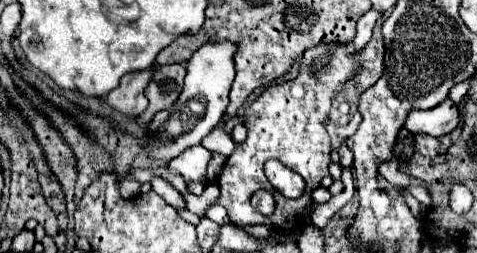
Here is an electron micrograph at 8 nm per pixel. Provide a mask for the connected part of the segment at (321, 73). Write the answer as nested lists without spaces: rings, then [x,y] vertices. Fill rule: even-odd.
[[[316,46],[304,54],[300,76],[292,82],[274,84],[266,88],[246,110],[246,128],[248,138],[244,144],[236,144],[234,154],[224,162],[222,174],[218,176],[218,188],[220,198],[218,204],[222,204],[228,210],[228,218],[232,224],[248,226],[248,224],[264,224],[266,216],[256,212],[250,204],[250,196],[264,188],[268,190],[276,200],[276,210],[270,216],[270,224],[280,230],[292,230],[300,224],[300,212],[304,206],[312,200],[312,190],[320,186],[322,178],[328,176],[330,166],[330,136],[324,128],[324,118],[330,112],[332,96],[342,88],[342,84],[354,76],[356,72],[356,54],[348,54],[344,46]],[[292,88],[302,88],[302,96],[294,96]],[[270,158],[278,158],[284,164],[290,164],[290,170],[296,170],[304,182],[304,194],[300,198],[286,198],[278,190],[272,188],[268,178],[264,176],[264,164]]]

